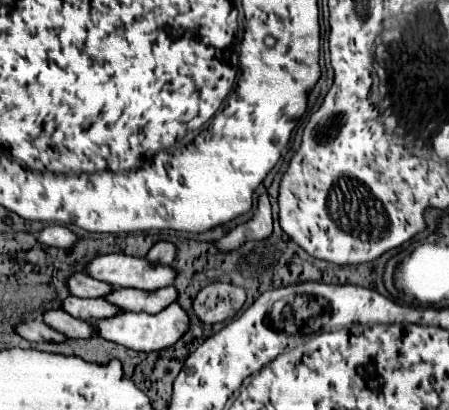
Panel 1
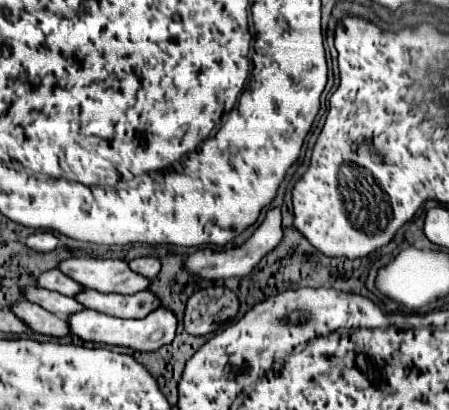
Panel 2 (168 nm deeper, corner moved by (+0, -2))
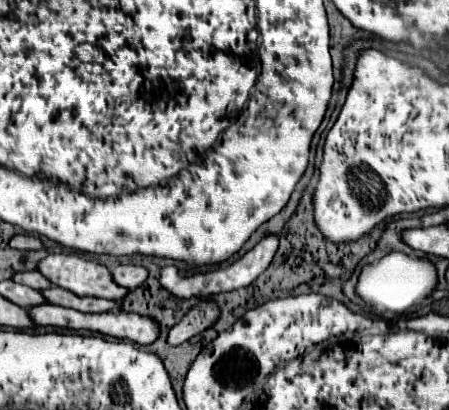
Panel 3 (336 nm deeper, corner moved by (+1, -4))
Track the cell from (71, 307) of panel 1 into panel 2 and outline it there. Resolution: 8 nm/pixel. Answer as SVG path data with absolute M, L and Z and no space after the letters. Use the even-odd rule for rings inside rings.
M27 287L25 297L27 297L27 301L41 305L43 309L55 313L61 319L67 319L85 309L85 307L79 307L79 303L75 303L73 297L67 297L67 295L61 295L55 291L47 291L41 287Z

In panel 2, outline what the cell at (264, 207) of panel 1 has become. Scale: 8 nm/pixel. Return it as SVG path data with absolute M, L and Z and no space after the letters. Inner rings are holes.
M277 207L269 209L265 213L263 223L253 231L253 235L239 247L233 249L199 249L195 251L189 259L187 259L187 269L203 279L227 279L227 277L243 277L247 273L251 273L251 269L273 249L281 243L283 233L281 233L281 213Z

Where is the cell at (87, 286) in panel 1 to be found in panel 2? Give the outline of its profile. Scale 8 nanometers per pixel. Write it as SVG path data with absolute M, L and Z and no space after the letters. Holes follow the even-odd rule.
M51 269L51 271L43 273L43 275L39 277L39 285L45 287L45 289L49 289L49 291L59 291L59 293L71 295L71 297L75 297L77 293L83 291L83 285L71 281L71 279L65 277L65 273L61 273L59 269Z

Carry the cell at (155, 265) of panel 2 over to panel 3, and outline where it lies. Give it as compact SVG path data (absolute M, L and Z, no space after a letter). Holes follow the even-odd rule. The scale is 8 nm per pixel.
M116 265L112 271L112 279L114 283L118 283L120 287L126 287L126 289L134 289L134 287L140 287L144 283L144 279L148 277L148 271L144 267L138 267L138 265Z

